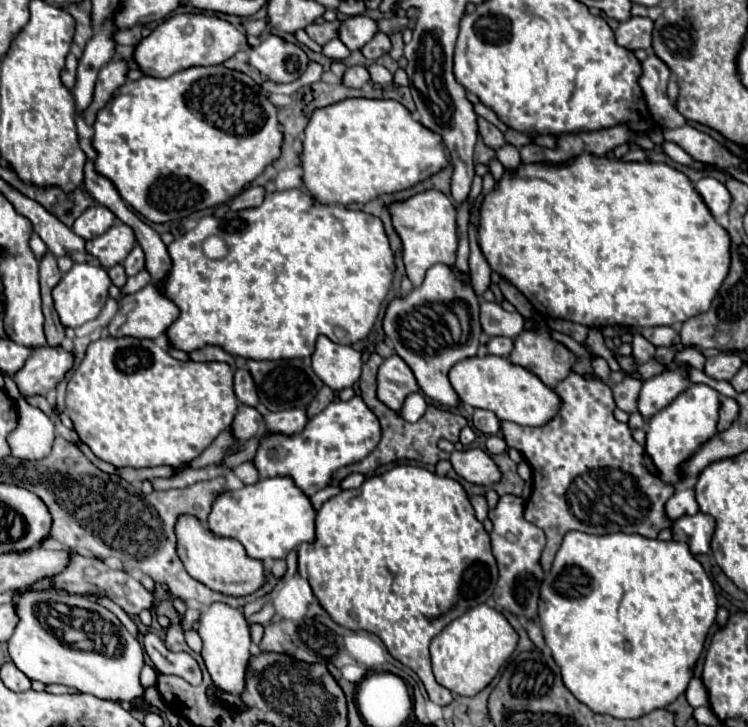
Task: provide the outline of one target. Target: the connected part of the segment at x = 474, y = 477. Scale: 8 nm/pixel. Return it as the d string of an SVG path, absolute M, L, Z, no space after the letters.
M468 450L468 452L452 452L449 458L454 470L468 482L480 486L492 486L500 482L502 474L494 460L482 450Z

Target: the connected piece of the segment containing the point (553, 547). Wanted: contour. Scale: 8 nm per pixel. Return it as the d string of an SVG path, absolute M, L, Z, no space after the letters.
M570 372L570 376L562 380L554 390L562 398L562 408L558 416L546 426L528 428L514 422L502 422L502 434L508 448L520 450L526 462L532 466L534 490L528 498L528 504L524 506L524 518L546 534L546 546L540 558L540 566L544 568L544 572L550 570L562 536L570 530L582 530L586 534L626 532L656 538L662 528L670 526L670 518L666 516L664 506L674 494L672 484L662 482L642 464L642 446L634 442L630 426L614 418L616 402L608 384L604 384L602 380L586 380L584 376Z

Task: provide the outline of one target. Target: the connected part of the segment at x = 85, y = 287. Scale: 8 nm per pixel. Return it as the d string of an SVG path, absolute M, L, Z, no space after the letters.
M74 264L60 280L60 284L54 288L52 296L54 296L54 304L56 304L56 312L60 316L60 322L64 326L82 326L90 320L94 320L100 314L100 306L108 300L108 288L110 288L110 278L106 274L106 270L100 264Z

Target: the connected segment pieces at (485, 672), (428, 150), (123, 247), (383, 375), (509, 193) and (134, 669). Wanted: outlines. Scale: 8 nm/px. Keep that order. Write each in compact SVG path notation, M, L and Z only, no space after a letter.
M478 604L446 626L430 644L432 668L438 684L460 696L474 696L486 688L518 644L518 634L502 612Z
M348 98L348 100L342 100L342 102L336 102L336 104L330 104L326 108L318 108L314 110L308 126L306 126L306 132L304 132L304 152L300 156L300 164L302 164L302 172L304 172L304 186L306 190L322 204L342 204L342 206L348 206L348 204L366 204L370 202L372 198L380 196L380 194L396 194L396 192L404 192L404 190L410 190L414 188L418 182L438 174L440 170L444 170L450 160L448 160L448 154L446 154L446 148L442 144L442 136L440 134L434 134L432 130L428 130L426 126L422 126L418 120L414 120L410 116L410 112L396 100L368 100L368 98Z
M114 222L106 234L88 240L86 250L92 256L96 256L104 268L110 268L122 264L126 260L126 254L134 248L134 244L136 244L134 230L122 222Z
M392 354L386 358L378 370L378 398L392 410L400 410L404 398L412 392L420 390L416 386L416 378L408 364Z
M578 156L572 164L564 164L564 166L546 166L546 164L522 164L518 174L514 178L510 178L508 174L496 184L496 188L484 198L482 202L482 208L480 208L480 222L478 222L478 244L490 264L490 268L494 272L498 272L502 278L506 278L508 282L512 282L526 298L528 302L532 304L532 308L546 316L546 318L564 318L564 320L570 320L570 322L576 322L576 324L582 324L582 326L588 326L588 328L598 328L598 326L632 326L632 328L646 328L646 326L670 326L674 322L686 322L688 318L692 316L698 316L702 312L706 312L710 308L710 302L714 300L714 294L718 294L728 270L730 270L730 236L726 234L726 230L714 220L714 216L710 214L708 206L704 204L702 196L694 190L692 182L688 180L686 174L678 172L676 168L670 168L666 164L656 164L656 162L618 162L618 160L610 160L610 158L596 158L596 156Z
M24 594L16 600L18 604L18 626L8 642L10 658L18 670L30 680L44 684L64 684L80 692L92 694L102 700L134 700L144 694L140 686L140 670L144 666L144 650L140 642L124 628L124 624L110 610L90 602L84 596L56 596L56 594Z

